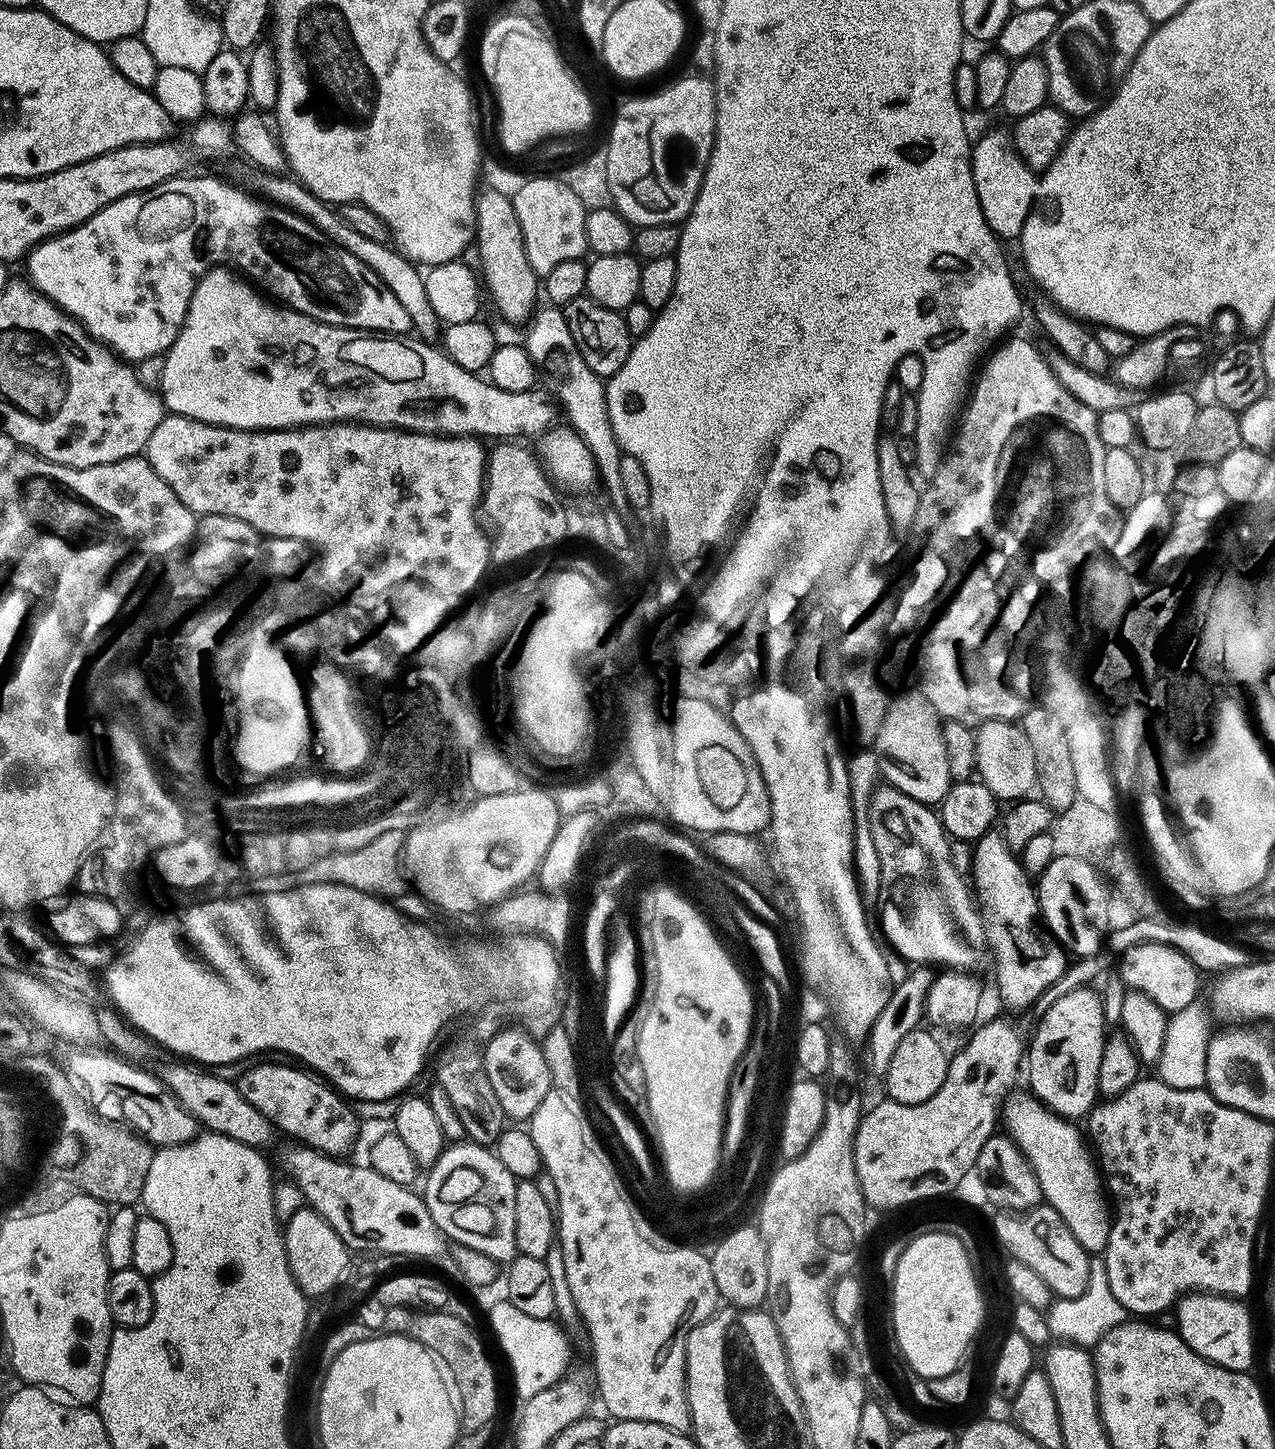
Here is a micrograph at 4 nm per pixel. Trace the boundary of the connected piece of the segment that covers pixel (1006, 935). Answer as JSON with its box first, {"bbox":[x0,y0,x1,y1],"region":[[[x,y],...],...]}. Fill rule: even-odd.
{"bbox":[975,835,1066,1012],"region":[[[996,835],[984,836],[975,845],[976,880],[980,883],[978,898],[982,903],[982,915],[986,925],[986,944],[989,949],[992,947],[992,956],[996,959],[996,988],[1000,991],[1000,1000],[1010,1011],[1020,1012],[1023,1008],[1031,1009],[1039,996],[1063,975],[1066,952],[1041,919],[1040,900],[1033,877],[1024,868],[1021,857],[1005,837]]]}

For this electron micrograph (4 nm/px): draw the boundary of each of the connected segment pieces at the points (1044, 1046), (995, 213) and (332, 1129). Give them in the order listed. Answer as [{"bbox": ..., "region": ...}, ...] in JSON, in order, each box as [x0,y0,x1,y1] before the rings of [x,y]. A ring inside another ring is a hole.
[{"bbox":[1026,986,1104,1122],"region":[[[1091,986],[1070,990],[1064,994],[1036,1021],[1036,1033],[1031,1033],[1026,1045],[1026,1070],[1028,1066],[1027,1091],[1044,1103],[1058,1116],[1071,1122],[1087,1117],[1092,1105],[1097,1101],[1097,1082],[1099,1063],[1104,1057],[1104,1000]]]},{"bbox":[970,131,1038,241],"region":[[[1007,131],[988,132],[980,141],[973,143],[970,148],[972,157],[972,173],[974,174],[974,186],[978,190],[978,202],[982,206],[982,214],[990,230],[1001,241],[1015,241],[1024,229],[1024,224],[1029,216],[1033,215],[1032,203],[1038,200],[1038,176],[1033,172],[1032,167],[1023,160],[1016,152],[1012,144],[1012,137]]]},{"bbox":[238,1064,356,1157],"region":[[[260,1064],[257,1068],[244,1070],[238,1079],[241,1095],[283,1135],[285,1132],[293,1136],[293,1141],[315,1148],[328,1157],[343,1157],[343,1152],[350,1151],[356,1140],[356,1116],[323,1079],[303,1067],[288,1064]]]}]

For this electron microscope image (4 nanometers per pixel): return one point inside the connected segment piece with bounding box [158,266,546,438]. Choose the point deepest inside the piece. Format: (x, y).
(239, 362)

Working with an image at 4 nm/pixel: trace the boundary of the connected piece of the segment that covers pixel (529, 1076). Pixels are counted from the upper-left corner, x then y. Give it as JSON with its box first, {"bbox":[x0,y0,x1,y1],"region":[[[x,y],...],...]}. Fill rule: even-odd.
{"bbox":[481,1027,554,1122],"region":[[[511,1027],[495,1031],[487,1039],[481,1056],[483,1070],[487,1074],[490,1086],[494,1089],[495,1097],[498,1098],[505,1117],[524,1122],[531,1119],[534,1110],[552,1090],[554,1077],[549,1070],[547,1055],[544,1056],[540,1050],[541,1045],[519,1027]]]}

